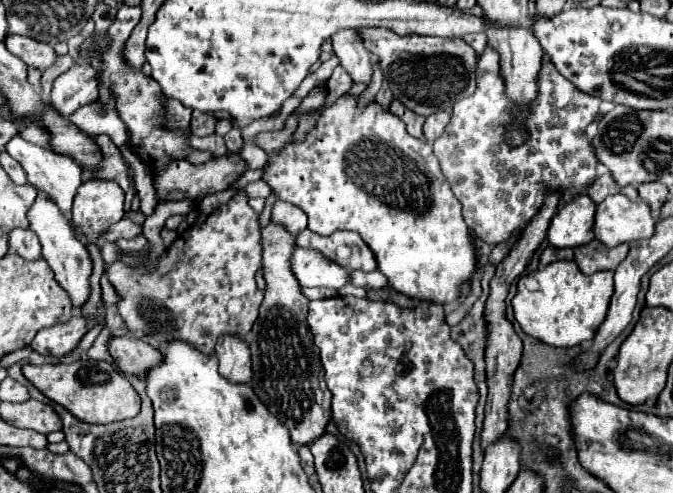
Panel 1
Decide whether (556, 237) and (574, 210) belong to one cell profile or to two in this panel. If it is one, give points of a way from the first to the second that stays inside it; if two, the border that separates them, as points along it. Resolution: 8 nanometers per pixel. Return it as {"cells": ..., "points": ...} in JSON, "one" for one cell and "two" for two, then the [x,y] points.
{"cells":"one","points":[[565,214]]}

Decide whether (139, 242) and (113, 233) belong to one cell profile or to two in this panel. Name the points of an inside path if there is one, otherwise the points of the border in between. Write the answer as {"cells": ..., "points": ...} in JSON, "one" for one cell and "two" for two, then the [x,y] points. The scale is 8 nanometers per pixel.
{"cells":"two","points":[[116,242],[122,238],[132,239],[133,237],[142,234]]}

